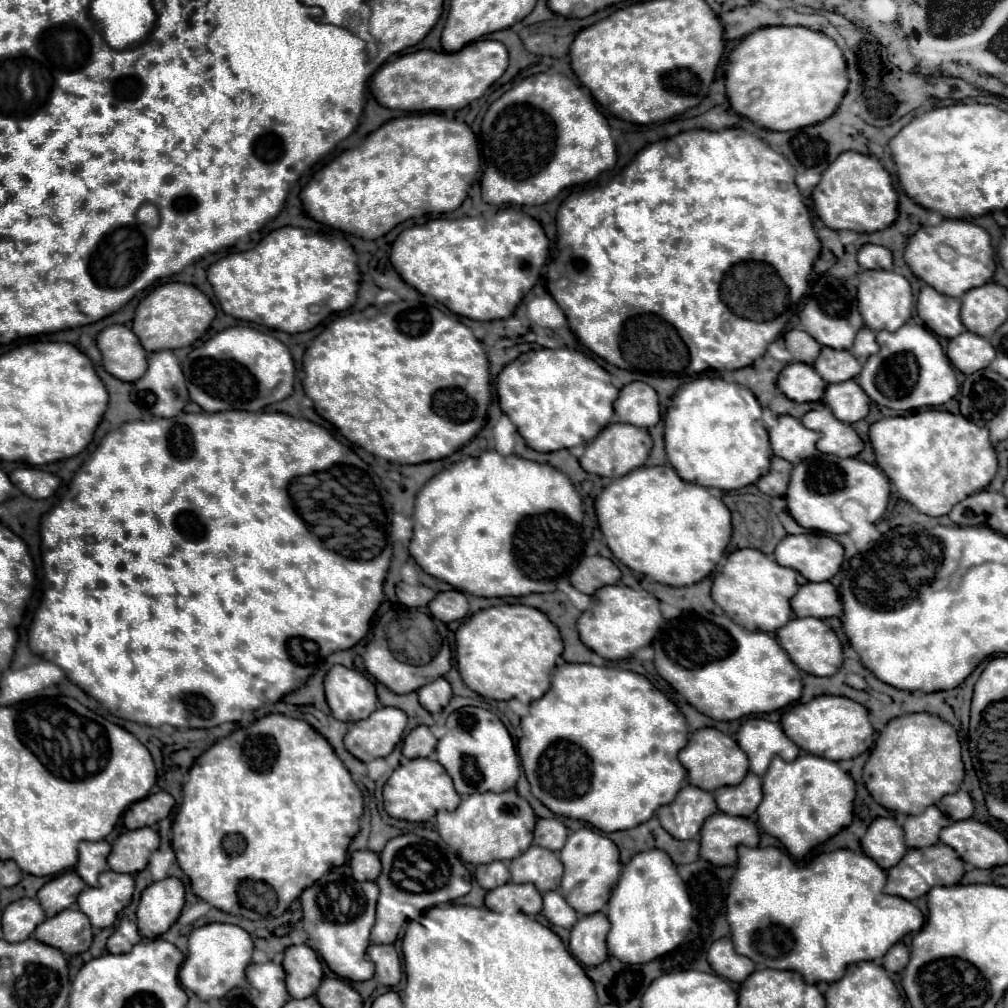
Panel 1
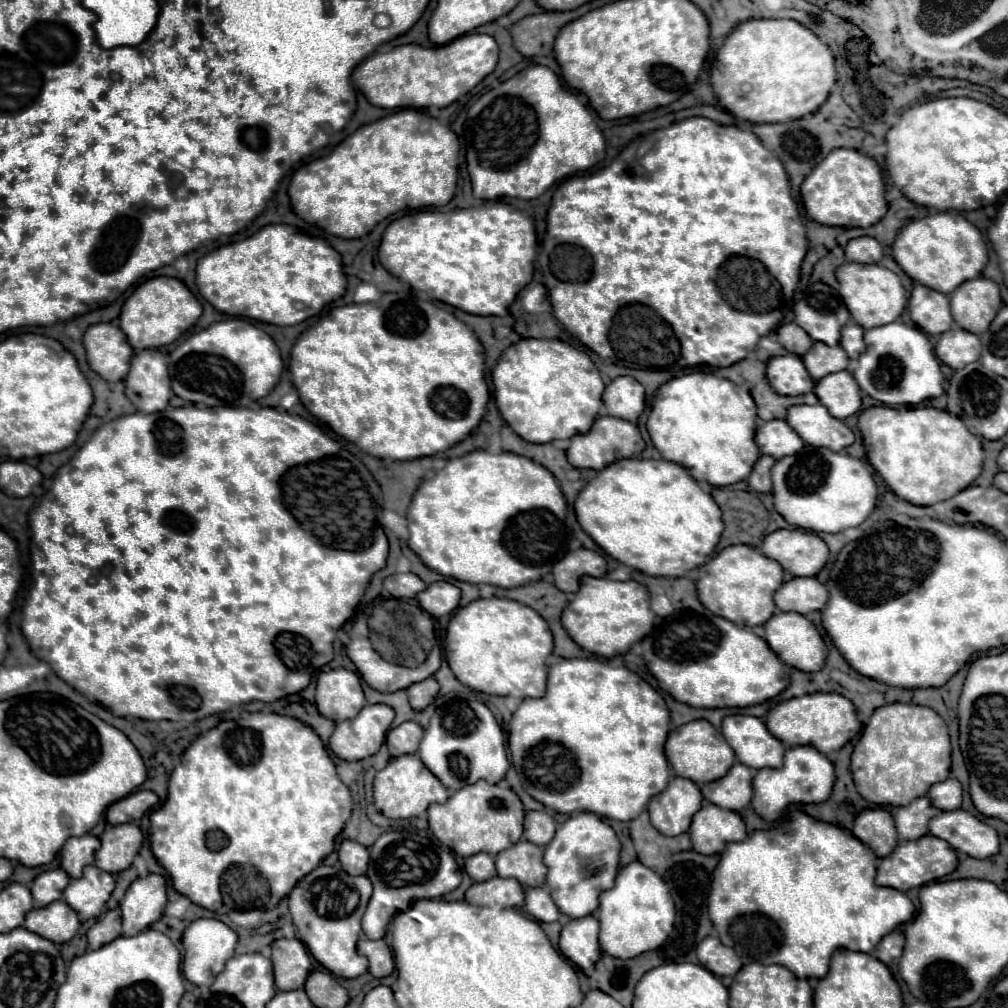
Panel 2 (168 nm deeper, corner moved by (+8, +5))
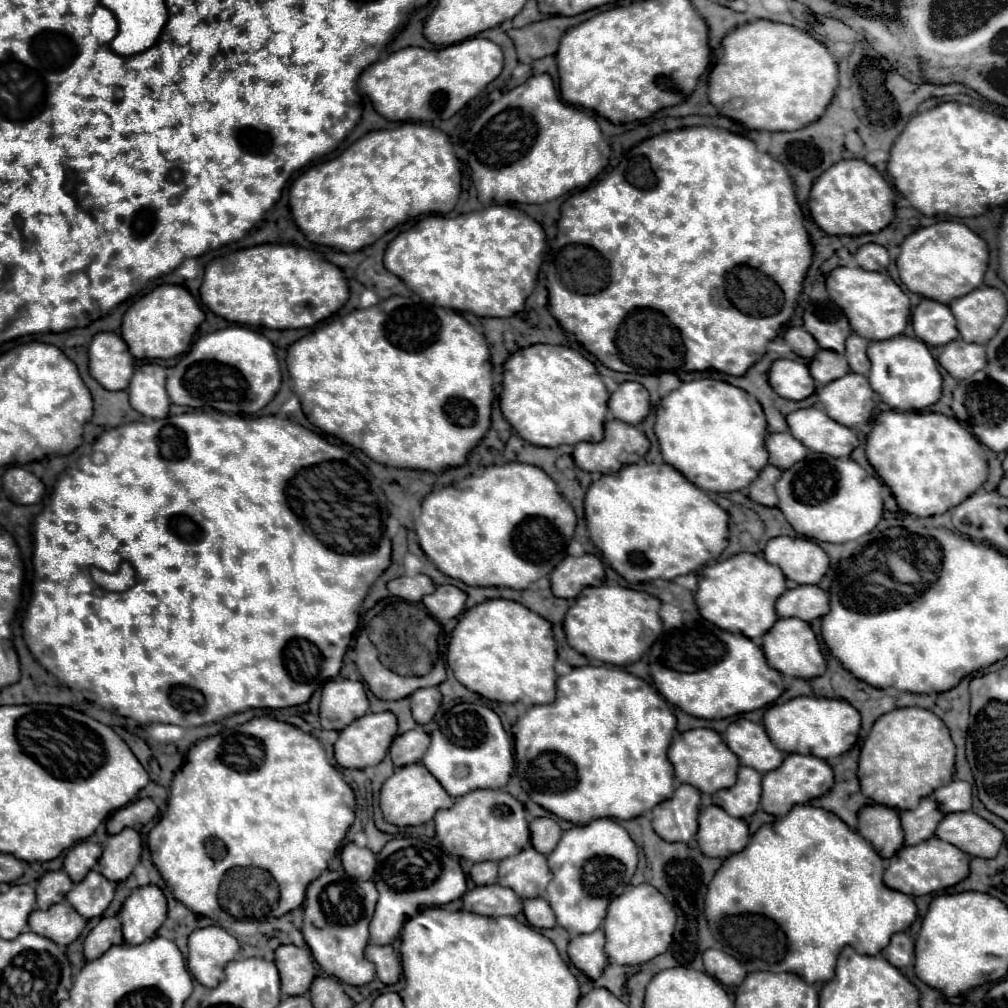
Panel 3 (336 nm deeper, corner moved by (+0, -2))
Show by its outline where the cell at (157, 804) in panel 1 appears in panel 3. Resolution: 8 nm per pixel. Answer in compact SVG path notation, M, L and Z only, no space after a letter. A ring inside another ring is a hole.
M138 799L134 803L118 809L116 813L112 813L110 819L106 821L106 829L108 829L108 833L120 833L124 827L148 823L156 813L158 813L158 807L156 807L156 803L152 803L152 799Z

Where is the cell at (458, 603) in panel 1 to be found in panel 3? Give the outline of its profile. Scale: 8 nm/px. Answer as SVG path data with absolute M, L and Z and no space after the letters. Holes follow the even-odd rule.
M440 585L432 595L426 595L422 599L430 615L438 621L444 619L454 619L462 613L464 603L466 603L466 593L458 589L456 585Z

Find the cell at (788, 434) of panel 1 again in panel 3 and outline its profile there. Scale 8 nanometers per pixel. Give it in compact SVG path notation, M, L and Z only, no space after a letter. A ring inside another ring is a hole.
M770 433L766 439L766 447L770 453L770 465L782 471L802 461L808 453L808 449L790 433Z

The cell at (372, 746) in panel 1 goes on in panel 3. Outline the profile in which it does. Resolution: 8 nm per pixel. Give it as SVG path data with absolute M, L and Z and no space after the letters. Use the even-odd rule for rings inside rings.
M390 711L384 713L366 713L358 721L352 721L344 731L340 731L338 741L334 743L334 757L338 765L352 767L352 769L366 769L378 765L386 753L390 743L396 737L396 717Z

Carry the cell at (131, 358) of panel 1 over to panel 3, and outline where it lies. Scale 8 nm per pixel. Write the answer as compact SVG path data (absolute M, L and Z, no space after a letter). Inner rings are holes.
M116 333L94 335L88 349L90 375L110 391L122 391L128 387L134 373L134 357L126 349L126 343Z

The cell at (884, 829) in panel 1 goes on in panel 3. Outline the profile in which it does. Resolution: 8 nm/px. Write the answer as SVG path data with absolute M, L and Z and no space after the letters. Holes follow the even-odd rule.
M866 805L860 809L858 833L862 833L884 859L892 857L904 845L898 811L884 805Z

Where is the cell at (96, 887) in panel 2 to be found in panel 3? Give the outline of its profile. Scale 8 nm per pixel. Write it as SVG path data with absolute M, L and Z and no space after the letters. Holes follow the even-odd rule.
M90 871L86 879L76 883L70 893L66 893L70 905L74 905L74 909L86 919L100 917L102 911L110 905L112 897L114 883L106 881L106 877L102 877L98 871Z

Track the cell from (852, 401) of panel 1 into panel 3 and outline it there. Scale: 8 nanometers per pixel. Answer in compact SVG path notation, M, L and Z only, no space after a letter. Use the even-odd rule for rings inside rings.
M848 373L838 381L818 387L818 399L830 419L856 427L866 423L874 413L874 391L864 375Z

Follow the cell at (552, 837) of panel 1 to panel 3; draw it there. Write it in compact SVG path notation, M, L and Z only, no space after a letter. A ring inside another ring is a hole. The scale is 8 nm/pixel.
M538 817L530 823L530 839L534 849L538 849L544 855L550 855L554 851L554 845L558 845L562 829L558 827L558 823L550 817Z

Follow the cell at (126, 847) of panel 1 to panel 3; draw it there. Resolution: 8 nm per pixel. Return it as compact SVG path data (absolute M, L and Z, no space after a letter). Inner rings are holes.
M126 827L118 835L112 835L102 849L102 857L98 861L98 871L108 879L108 881L124 881L134 865L140 861L140 851L142 851L142 841L140 835Z

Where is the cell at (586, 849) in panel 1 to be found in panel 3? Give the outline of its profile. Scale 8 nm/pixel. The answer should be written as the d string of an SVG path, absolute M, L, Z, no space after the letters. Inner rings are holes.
M594 819L588 825L580 825L564 831L558 841L558 847L552 851L552 855L548 855L548 865L554 877L546 887L546 899L556 915L556 923L572 935L582 935L600 929L606 917L608 903L614 897L622 895L630 885L630 879L638 867L638 847L630 839L628 831L622 825L618 825L614 819Z

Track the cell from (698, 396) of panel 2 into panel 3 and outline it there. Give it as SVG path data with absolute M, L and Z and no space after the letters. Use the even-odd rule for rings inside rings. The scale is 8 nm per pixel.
M696 379L682 383L678 389L670 391L660 401L662 411L656 411L654 433L660 443L660 453L664 463L678 469L690 483L704 491L728 493L748 487L758 473L768 465L768 451L764 445L766 439L766 419L754 415L748 401L748 393L716 379Z

